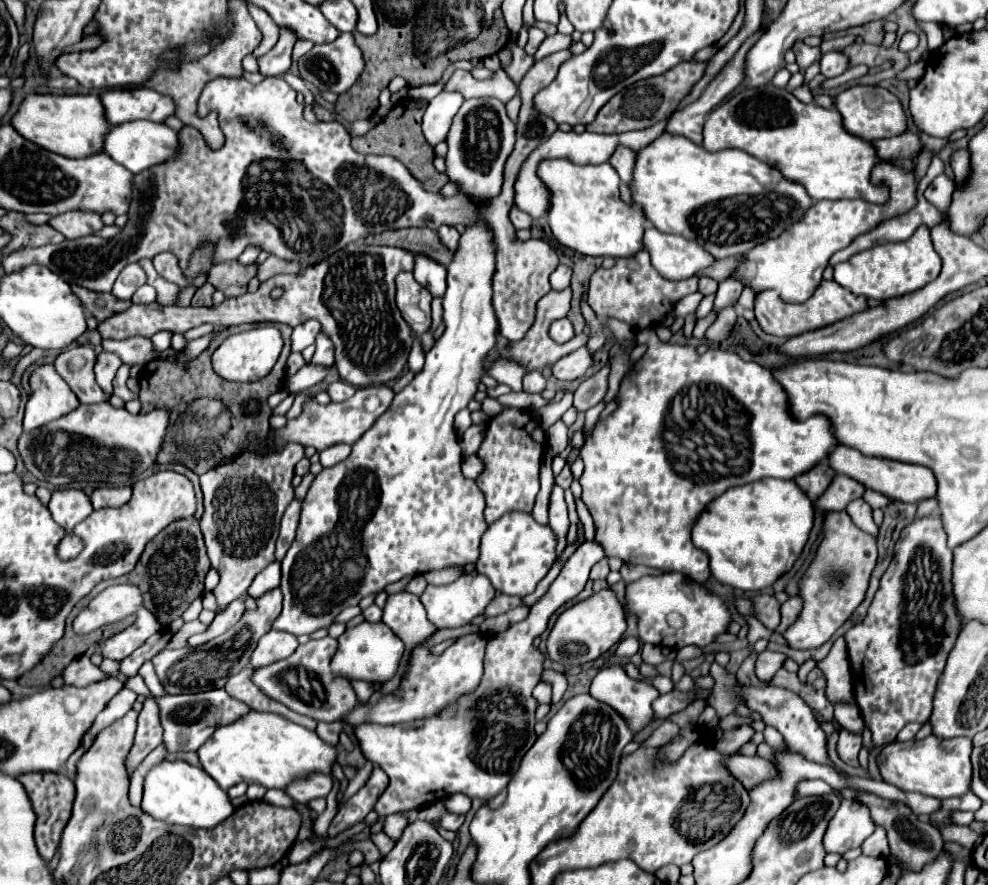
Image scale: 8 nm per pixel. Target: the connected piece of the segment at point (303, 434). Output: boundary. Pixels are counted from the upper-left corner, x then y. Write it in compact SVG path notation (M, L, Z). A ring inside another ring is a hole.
M370 385L370 387L360 387L350 399L342 403L330 403L324 407L324 405L318 405L316 401L310 401L298 419L288 421L284 429L276 431L276 441L278 443L296 441L300 445L312 445L316 451L324 451L326 447L332 447L336 443L352 445L376 423L380 415L386 413L394 395L396 393L386 385Z

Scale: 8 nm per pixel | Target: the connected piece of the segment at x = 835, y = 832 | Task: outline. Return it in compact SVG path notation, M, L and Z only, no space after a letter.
M842 799L840 809L830 819L826 835L824 835L824 849L828 853L840 853L860 847L862 841L876 829L870 819L870 811L866 805L860 805L854 799Z

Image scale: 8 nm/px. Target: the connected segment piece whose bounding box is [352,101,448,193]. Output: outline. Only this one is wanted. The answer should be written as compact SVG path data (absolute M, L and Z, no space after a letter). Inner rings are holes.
M404 101L404 105L394 107L392 115L388 115L388 119L384 119L382 125L376 125L370 133L366 133L362 137L352 137L352 147L356 151L364 153L364 155L366 153L376 153L376 155L392 155L392 157L396 157L398 161L402 161L408 167L408 171L418 181L422 181L424 189L438 193L448 183L448 177L438 173L434 169L434 165L432 165L434 149L426 143L426 139L422 135L422 129L420 129L424 109L426 109L426 101Z

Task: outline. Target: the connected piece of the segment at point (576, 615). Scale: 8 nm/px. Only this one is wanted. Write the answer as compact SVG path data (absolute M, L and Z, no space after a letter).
M602 589L600 593L594 593L592 597L560 613L546 639L546 655L548 659L564 667L586 665L590 661L596 661L614 643L618 643L624 631L626 631L626 619L624 619L622 603L616 599L616 595L610 589Z

